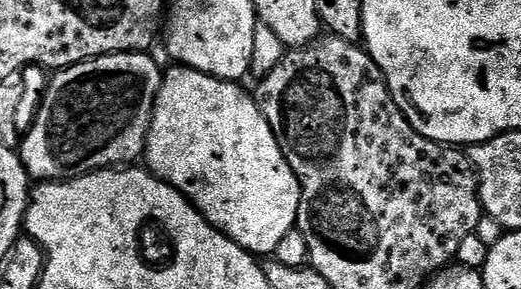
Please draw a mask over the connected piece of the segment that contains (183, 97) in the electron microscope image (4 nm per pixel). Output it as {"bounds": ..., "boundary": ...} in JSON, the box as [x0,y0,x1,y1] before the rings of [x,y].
{"bounds":[145,64,303,255],"boundary":[[[176,64],[174,67],[166,70],[163,73],[161,87],[157,91],[157,99],[155,100],[153,115],[151,116],[151,126],[147,132],[145,161],[148,161],[146,164],[149,166],[150,172],[161,178],[162,181],[166,181],[168,185],[173,186],[177,192],[183,194],[213,228],[224,233],[233,243],[237,243],[252,255],[260,255],[259,253],[271,255],[274,254],[277,243],[281,243],[281,239],[285,239],[285,235],[289,235],[296,228],[299,220],[299,204],[303,196],[301,195],[301,187],[297,183],[297,175],[293,175],[293,171],[289,167],[289,163],[285,159],[285,155],[269,127],[265,115],[259,110],[258,100],[252,94],[250,97],[242,89],[243,87],[238,81],[222,81],[219,77],[191,69],[188,65]]]}

